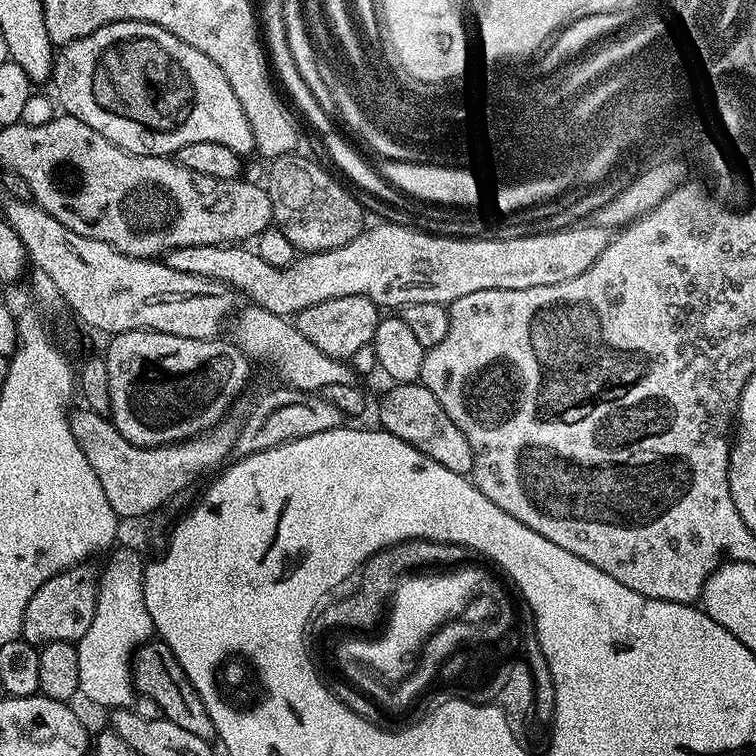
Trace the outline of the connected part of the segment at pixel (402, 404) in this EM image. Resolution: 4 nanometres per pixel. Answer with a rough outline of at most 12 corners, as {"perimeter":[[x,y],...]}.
{"perimeter":[[417,382],[392,386],[379,427],[471,473],[466,434]]}

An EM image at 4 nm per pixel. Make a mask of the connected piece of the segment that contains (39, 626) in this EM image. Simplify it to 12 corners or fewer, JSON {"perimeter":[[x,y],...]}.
{"perimeter":[[85,562],[42,582],[26,606],[26,643],[90,630],[98,572]]}

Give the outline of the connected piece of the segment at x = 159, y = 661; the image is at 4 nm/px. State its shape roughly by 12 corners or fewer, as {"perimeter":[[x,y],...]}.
{"perimeter":[[161,640],[132,657],[139,695],[161,715],[206,741],[210,714]]}

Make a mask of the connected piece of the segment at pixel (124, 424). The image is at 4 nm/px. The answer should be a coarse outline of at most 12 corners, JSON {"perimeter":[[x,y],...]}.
{"perimeter":[[224,338],[109,340],[110,419],[139,448],[225,419],[248,357]]}

